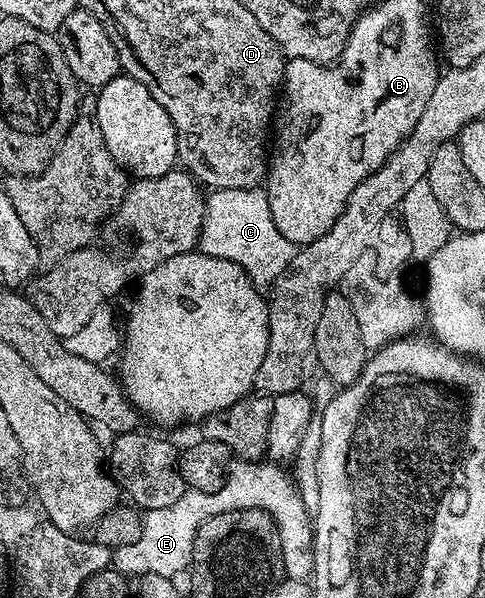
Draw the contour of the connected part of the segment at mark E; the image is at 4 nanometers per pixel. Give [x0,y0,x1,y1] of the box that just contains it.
[129,460,315,581]

